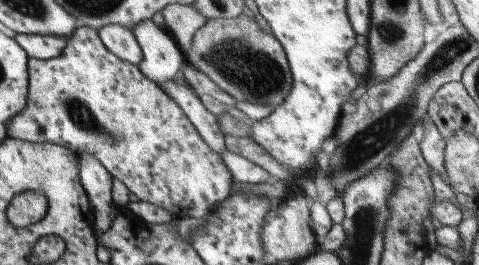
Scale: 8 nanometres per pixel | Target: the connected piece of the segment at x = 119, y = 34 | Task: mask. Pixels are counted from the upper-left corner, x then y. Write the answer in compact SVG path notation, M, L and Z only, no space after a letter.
M110 24L99 31L104 44L122 60L139 66L144 60L142 48L133 30L120 24Z

